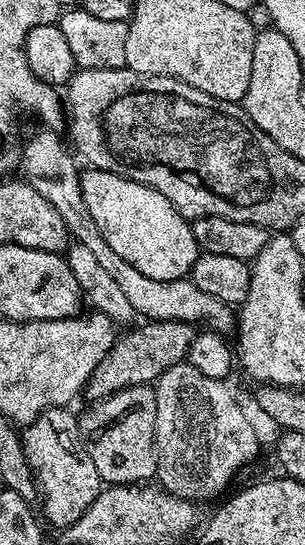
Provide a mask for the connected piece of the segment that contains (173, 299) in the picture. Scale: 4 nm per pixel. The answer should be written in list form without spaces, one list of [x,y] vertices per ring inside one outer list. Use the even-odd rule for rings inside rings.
[[[40,130],[36,132],[24,144],[20,156],[18,152],[18,164],[23,179],[28,181],[58,214],[62,214],[62,220],[66,222],[68,233],[75,243],[87,246],[94,254],[94,258],[102,267],[118,282],[118,286],[126,293],[126,299],[130,306],[134,306],[137,317],[145,321],[150,320],[177,320],[186,322],[193,326],[203,326],[205,329],[221,334],[228,334],[234,328],[234,312],[231,307],[218,298],[213,298],[211,294],[205,294],[194,286],[190,278],[183,280],[159,280],[158,278],[146,278],[146,274],[141,274],[139,270],[134,270],[130,262],[122,262],[118,254],[114,254],[110,242],[102,238],[100,231],[96,229],[94,218],[90,218],[90,212],[86,210],[86,202],[82,202],[82,188],[80,186],[81,169],[76,168],[78,160],[70,151],[69,145],[64,144],[56,137],[57,133],[52,130]],[[69,152],[69,153],[68,153]],[[72,156],[73,157],[72,157]]]

